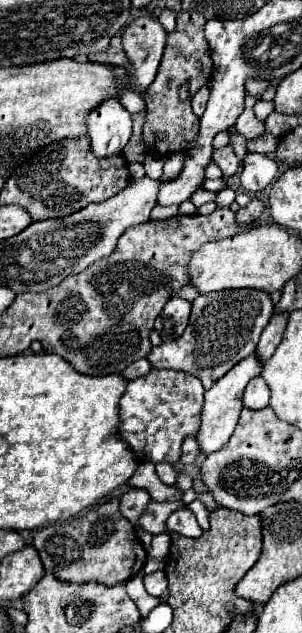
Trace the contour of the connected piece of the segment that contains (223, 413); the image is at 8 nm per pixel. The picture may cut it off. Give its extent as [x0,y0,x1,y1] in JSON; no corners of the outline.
[197,354,261,456]

